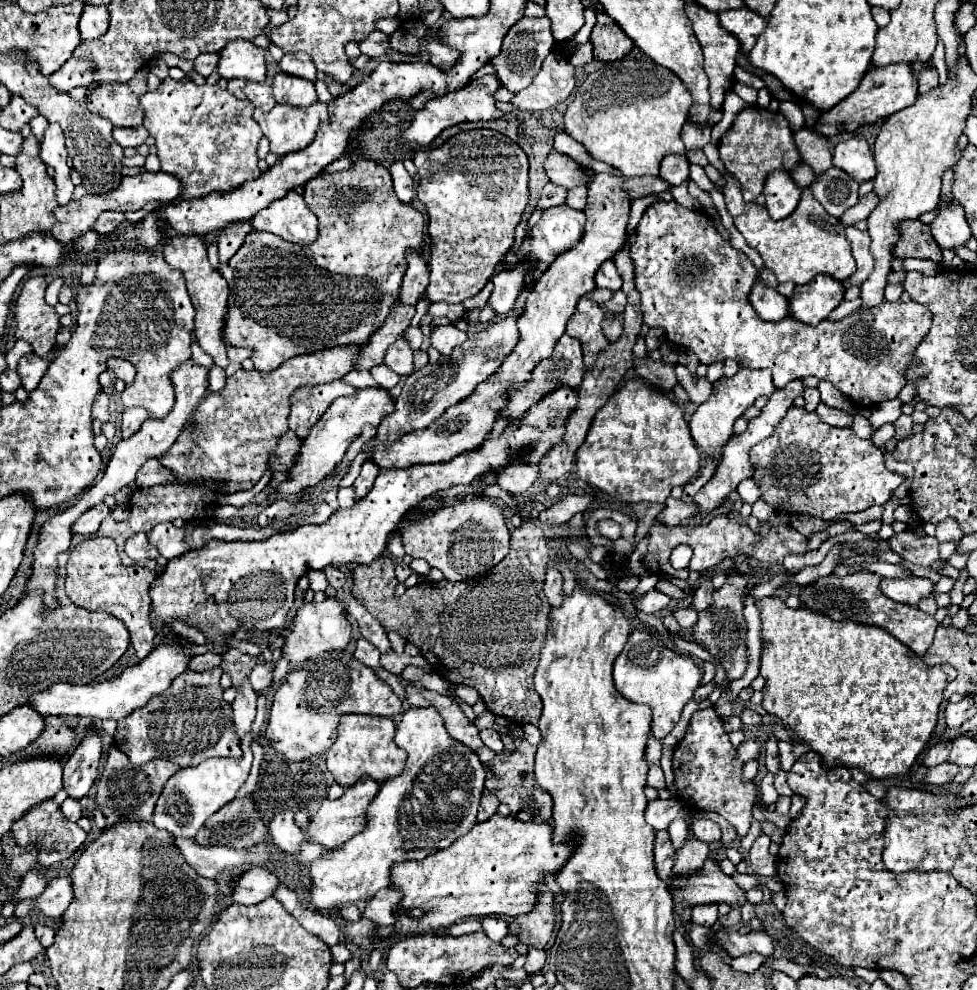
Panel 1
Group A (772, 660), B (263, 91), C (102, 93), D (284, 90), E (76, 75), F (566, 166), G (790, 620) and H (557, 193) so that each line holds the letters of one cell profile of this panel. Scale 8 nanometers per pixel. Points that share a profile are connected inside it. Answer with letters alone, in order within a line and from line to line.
A G
B
C
D
E
F
H

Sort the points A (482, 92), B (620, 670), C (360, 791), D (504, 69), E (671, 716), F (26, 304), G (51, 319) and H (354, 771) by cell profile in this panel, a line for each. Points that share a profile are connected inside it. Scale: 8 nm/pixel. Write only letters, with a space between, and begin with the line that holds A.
A
B E
C
D
F G
H

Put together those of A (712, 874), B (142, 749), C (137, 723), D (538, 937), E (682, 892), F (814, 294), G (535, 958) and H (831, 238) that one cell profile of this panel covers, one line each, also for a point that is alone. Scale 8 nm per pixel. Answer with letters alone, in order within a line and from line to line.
A E
B C
D
F
G
H

